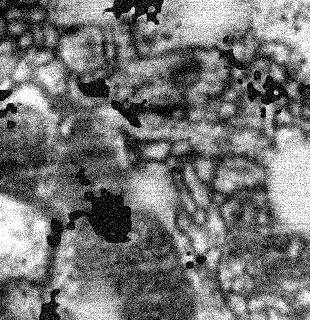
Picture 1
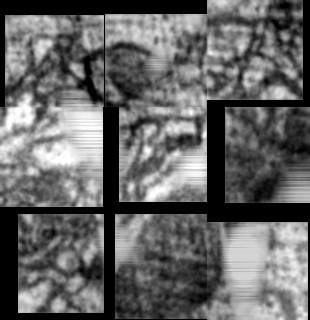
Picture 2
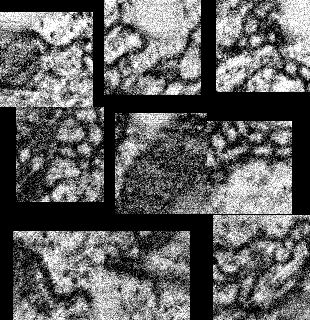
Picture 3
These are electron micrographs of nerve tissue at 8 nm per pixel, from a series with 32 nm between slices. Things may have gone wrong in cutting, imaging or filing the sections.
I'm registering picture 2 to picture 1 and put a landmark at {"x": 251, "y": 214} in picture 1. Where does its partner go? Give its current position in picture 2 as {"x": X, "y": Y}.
{"x": 51, "y": 191}

